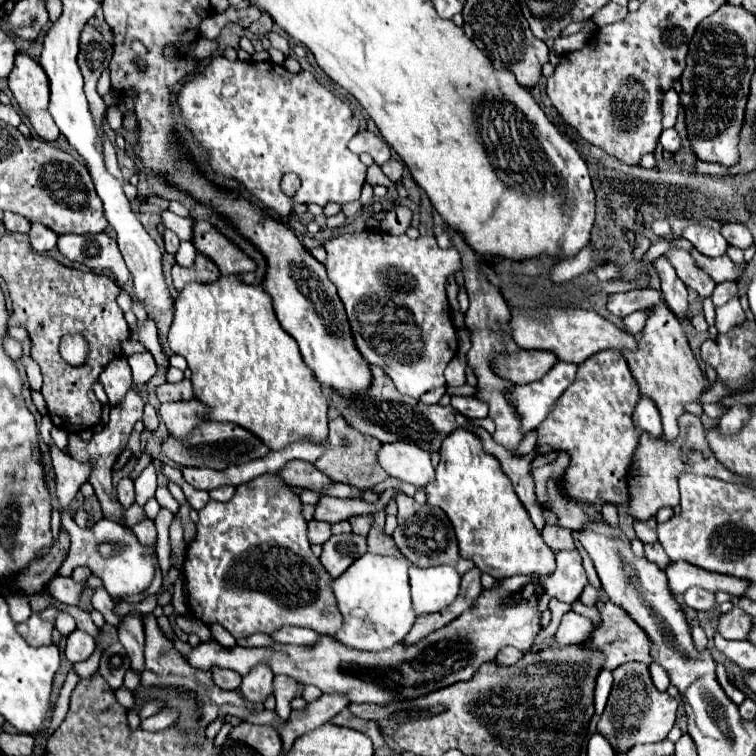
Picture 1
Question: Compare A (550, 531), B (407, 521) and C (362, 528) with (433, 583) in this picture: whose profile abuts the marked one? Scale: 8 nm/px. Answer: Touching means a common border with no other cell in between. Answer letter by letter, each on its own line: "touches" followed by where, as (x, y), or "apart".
A: apart
B: touches (433, 565)
C: apart

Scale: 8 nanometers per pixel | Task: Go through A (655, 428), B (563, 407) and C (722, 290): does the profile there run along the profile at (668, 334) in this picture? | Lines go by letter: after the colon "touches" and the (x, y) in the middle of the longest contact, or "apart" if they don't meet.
A: touches (656, 410)
B: touches (631, 374)
C: apart

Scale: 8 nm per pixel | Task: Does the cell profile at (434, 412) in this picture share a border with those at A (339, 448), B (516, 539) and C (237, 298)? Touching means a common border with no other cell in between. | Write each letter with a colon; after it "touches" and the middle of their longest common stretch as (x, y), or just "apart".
A: touches (358, 429)
B: touches (449, 434)
C: touches (329, 399)

